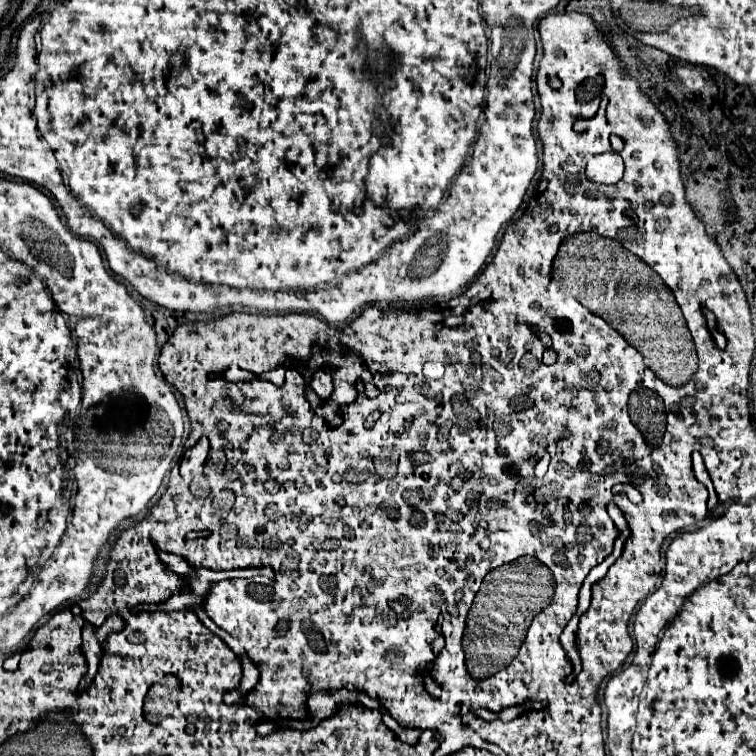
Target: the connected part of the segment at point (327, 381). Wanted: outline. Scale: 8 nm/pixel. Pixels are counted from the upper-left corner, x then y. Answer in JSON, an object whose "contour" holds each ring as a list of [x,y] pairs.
{"contour":[[[317,371],[317,373],[313,375],[311,387],[315,389],[315,393],[317,393],[319,397],[323,397],[323,401],[329,399],[331,393],[333,393],[333,383],[331,383],[331,377],[329,377],[327,371]]]}

